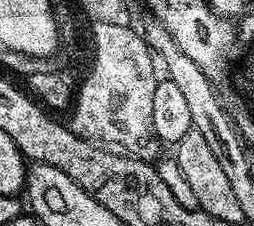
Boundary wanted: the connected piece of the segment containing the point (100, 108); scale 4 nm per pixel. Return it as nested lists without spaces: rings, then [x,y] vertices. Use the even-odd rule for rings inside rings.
[[[94,23],[90,40],[93,42],[95,66],[78,86],[70,110],[69,127],[81,139],[114,147],[128,157],[136,157],[138,161],[154,162],[160,156],[161,148],[160,139],[153,131],[156,62],[144,34],[134,33],[133,30],[131,25]]]

